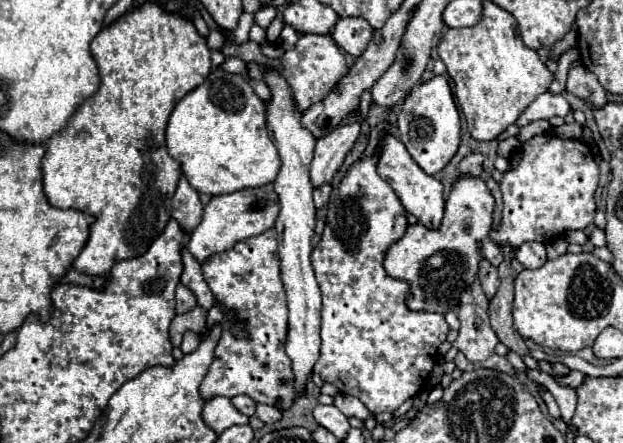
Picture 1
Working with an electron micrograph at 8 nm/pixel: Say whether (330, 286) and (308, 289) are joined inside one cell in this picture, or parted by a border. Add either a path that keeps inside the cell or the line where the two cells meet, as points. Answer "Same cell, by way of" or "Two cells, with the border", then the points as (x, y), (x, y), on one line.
Two cells, with the border (313, 369), (320, 357), (322, 309), (322, 293), (311, 263), (311, 255), (314, 248)

